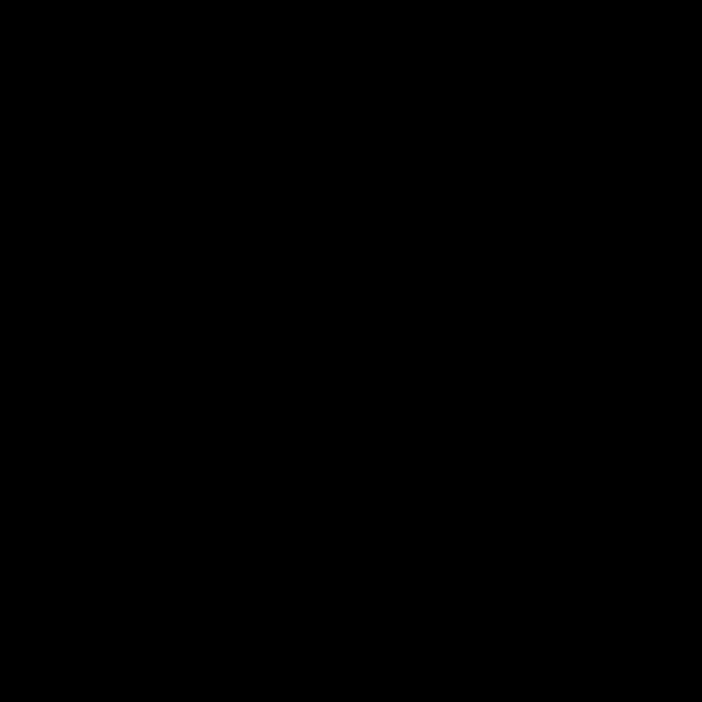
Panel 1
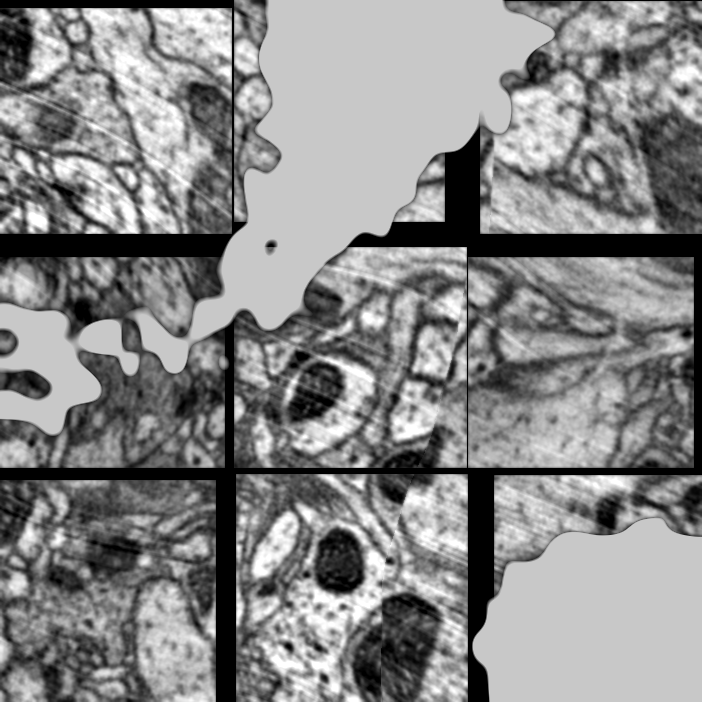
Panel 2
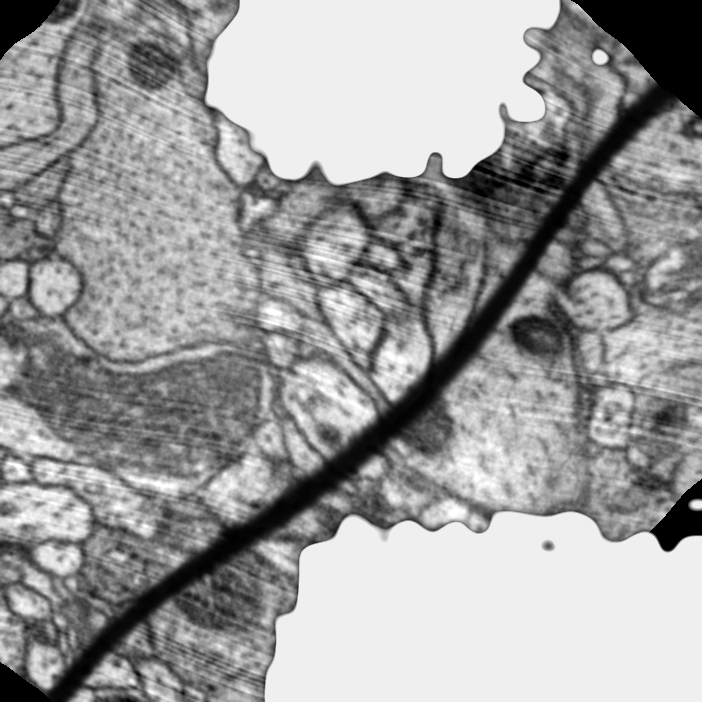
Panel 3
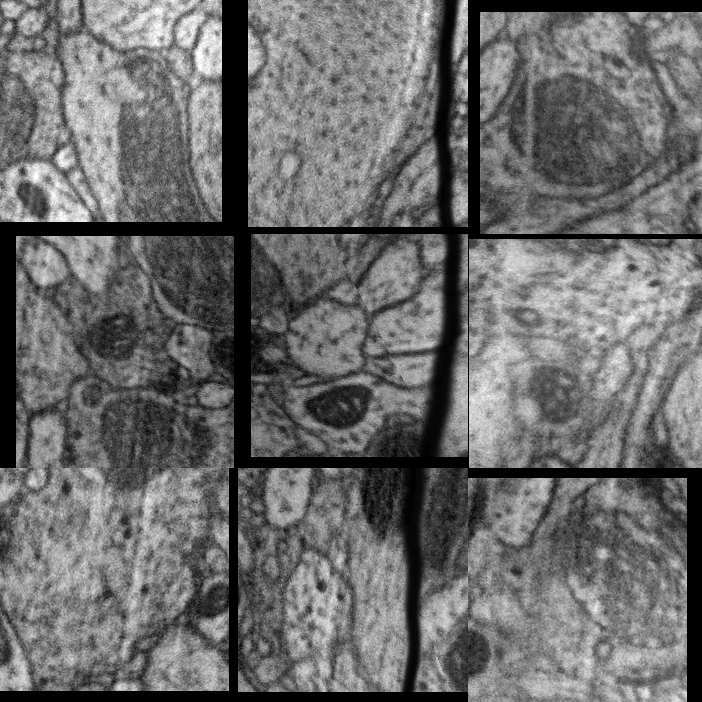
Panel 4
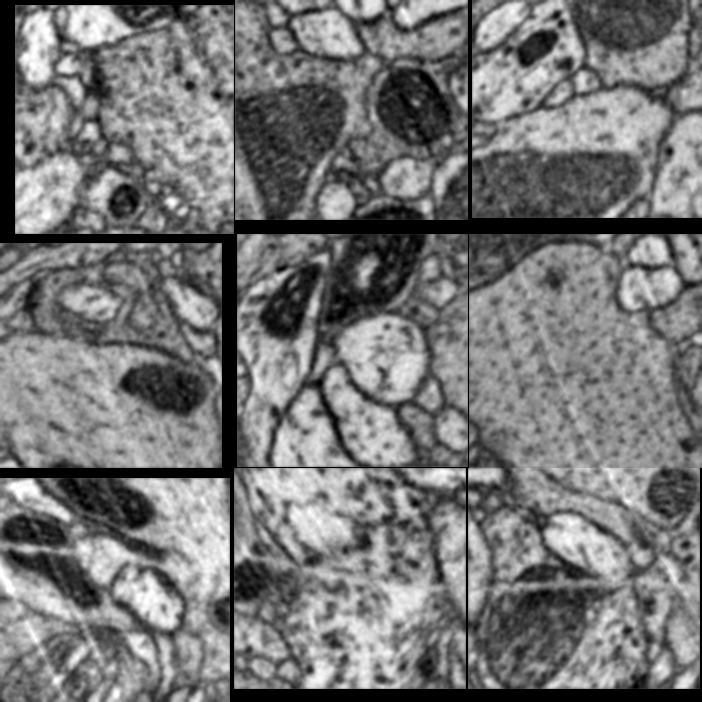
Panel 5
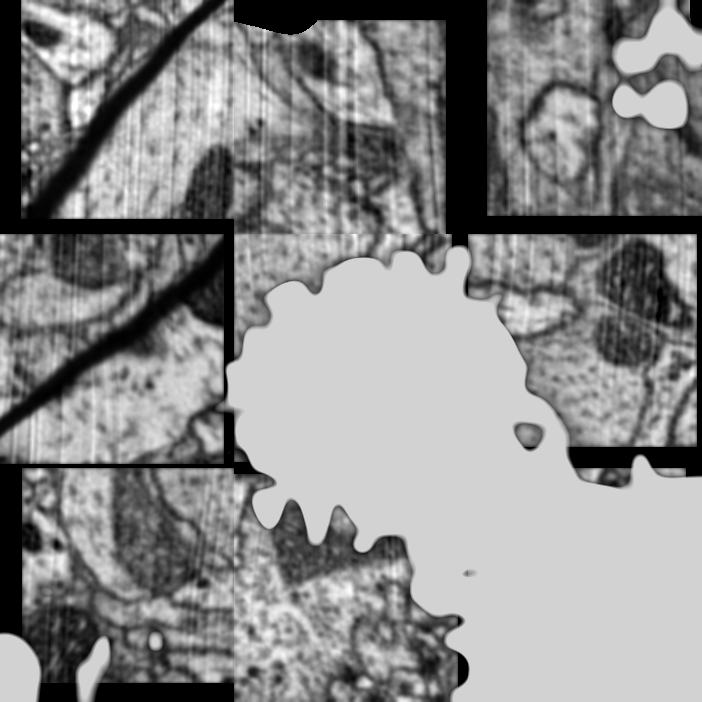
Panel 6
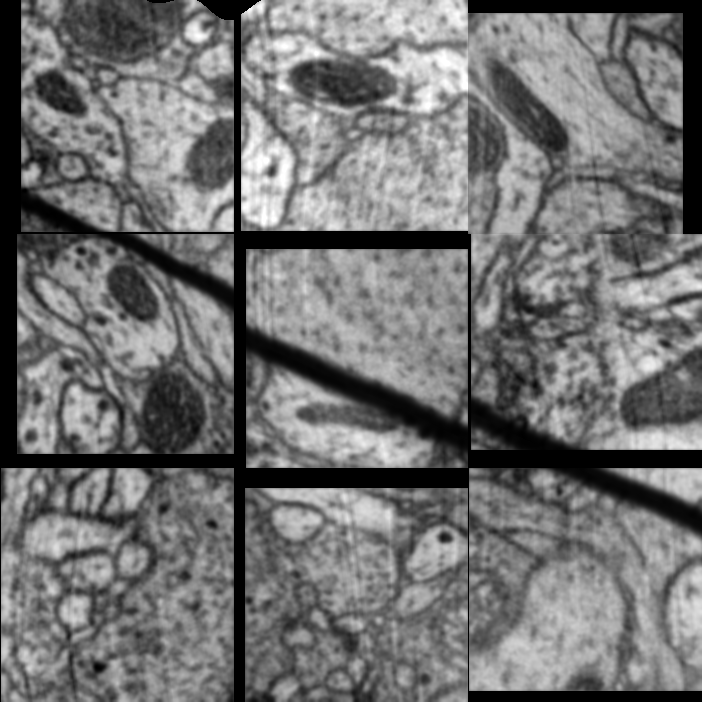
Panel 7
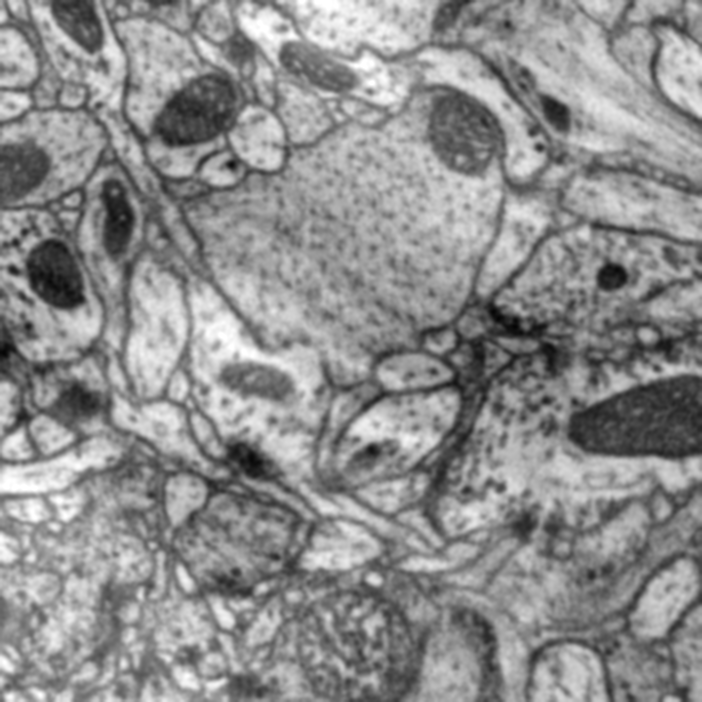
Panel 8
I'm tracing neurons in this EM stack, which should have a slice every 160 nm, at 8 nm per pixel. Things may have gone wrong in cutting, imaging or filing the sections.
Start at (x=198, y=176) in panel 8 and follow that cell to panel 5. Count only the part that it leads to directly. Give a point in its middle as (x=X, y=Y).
(x=650, y=250)

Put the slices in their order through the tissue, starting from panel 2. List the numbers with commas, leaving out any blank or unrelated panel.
2, 3, 4, 5, 6, 7, 8

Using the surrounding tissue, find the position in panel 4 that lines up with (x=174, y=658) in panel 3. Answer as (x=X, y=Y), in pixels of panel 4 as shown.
(x=64, y=462)

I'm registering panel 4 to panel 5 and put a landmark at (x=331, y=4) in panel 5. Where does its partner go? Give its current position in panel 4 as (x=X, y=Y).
(x=24, y=427)

